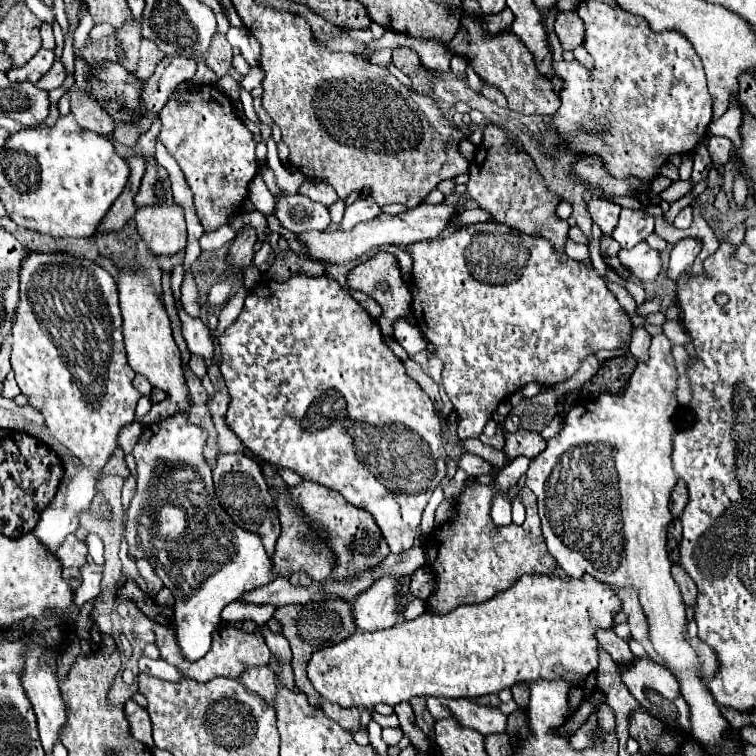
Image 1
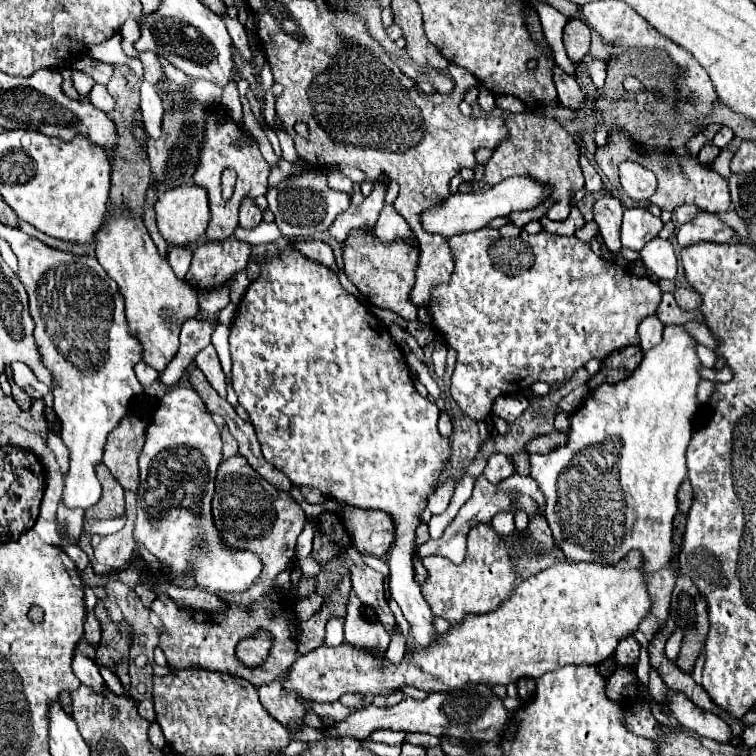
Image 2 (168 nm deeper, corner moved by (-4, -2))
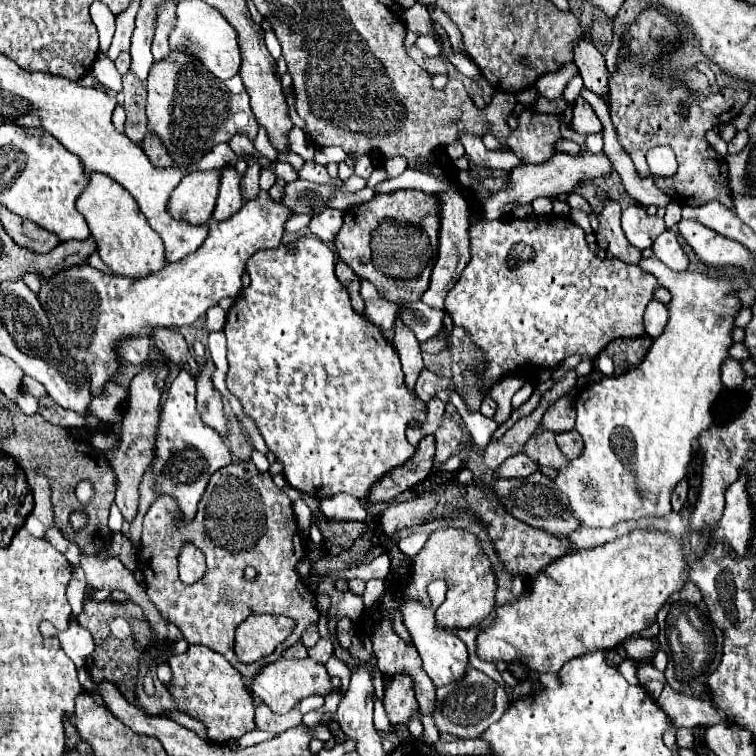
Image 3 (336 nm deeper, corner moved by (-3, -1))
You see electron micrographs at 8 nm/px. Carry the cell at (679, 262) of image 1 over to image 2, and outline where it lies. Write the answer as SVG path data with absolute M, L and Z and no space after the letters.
M698 212L690 222L682 224L676 238L680 246L690 246L690 242L732 242L734 230L722 222L716 214L710 212Z

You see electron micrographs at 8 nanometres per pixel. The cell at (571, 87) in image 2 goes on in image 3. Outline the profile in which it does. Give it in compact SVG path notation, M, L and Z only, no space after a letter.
M577 97L575 99L575 107L573 107L573 129L577 133L583 133L583 135L589 135L589 133L595 133L595 131L601 131L603 125L601 121L597 119L593 107L583 99L583 97Z

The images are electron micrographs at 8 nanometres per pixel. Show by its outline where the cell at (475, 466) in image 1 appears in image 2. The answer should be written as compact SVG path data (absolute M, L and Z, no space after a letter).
M492 454L490 460L488 460L488 466L484 470L484 476L490 480L490 482L502 482L504 478L516 474L516 466L512 462L512 458L508 460L508 456L504 454Z

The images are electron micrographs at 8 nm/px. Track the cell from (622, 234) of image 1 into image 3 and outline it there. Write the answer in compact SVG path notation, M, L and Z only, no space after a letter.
M629 205L623 211L621 227L625 231L627 241L637 249L647 249L653 245L653 241L667 229L663 219L655 213L649 213L641 205Z

